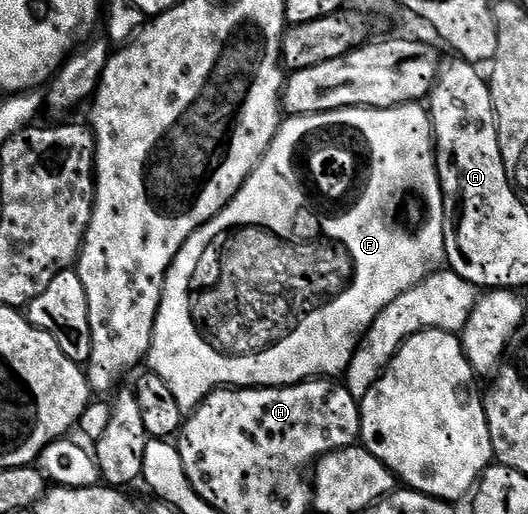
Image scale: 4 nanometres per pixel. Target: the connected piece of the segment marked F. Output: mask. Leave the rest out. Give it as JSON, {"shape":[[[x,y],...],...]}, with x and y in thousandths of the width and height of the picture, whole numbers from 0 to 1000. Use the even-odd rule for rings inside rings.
{"shape":[[[792,200],[763,202],[758,210],[648,210],[646,214],[631,214],[629,218],[612,218],[612,241],[585,241],[581,228],[557,226],[534,235],[528,243],[528,259],[517,268],[517,276],[509,284],[506,302],[498,305],[496,315],[483,325],[475,344],[462,354],[456,370],[447,377],[426,403],[417,409],[402,428],[381,438],[366,457],[350,471],[350,479],[343,479],[343,486],[335,494],[335,502],[324,514],[324,523],[316,527],[316,547],[309,558],[309,578],[305,580],[305,595],[301,609],[294,621],[294,640],[290,642],[290,658],[286,660],[286,679],[277,696],[277,706],[282,710],[284,722],[294,724],[305,735],[305,743],[313,743],[313,751],[320,751],[320,761],[326,763],[328,774],[335,774],[335,790],[343,790],[348,805],[360,805],[377,792],[377,784],[392,772],[394,767],[407,761],[409,755],[426,755],[443,751],[449,755],[532,755],[540,747],[570,747],[576,739],[585,739],[597,733],[612,735],[642,735],[655,726],[661,704],[669,696],[669,689],[676,681],[676,673],[684,665],[684,658],[699,642],[699,634],[706,634],[706,619],[714,619],[714,611],[722,611],[722,603],[729,603],[729,595],[737,595],[737,588],[744,588],[744,580],[752,580],[752,572],[759,572],[767,564],[775,564],[782,554],[799,549],[807,537],[826,527],[843,508],[845,490],[841,486],[841,385],[839,370],[831,362],[831,321],[824,317],[824,282],[822,282],[822,249],[816,243],[816,228],[807,208],[795,206]],[[627,233],[644,233],[655,241],[672,241],[672,233],[741,233],[741,272],[748,272],[748,288],[741,288],[741,296],[733,296],[733,335],[741,335],[741,342],[748,342],[748,366],[701,366],[688,391],[665,416],[661,412],[631,412],[623,407],[625,391],[621,377],[612,366],[600,366],[602,385],[574,385],[566,374],[559,374],[559,350],[547,346],[547,305],[559,274],[574,265],[581,253],[612,245],[612,241],[627,241]]]}

